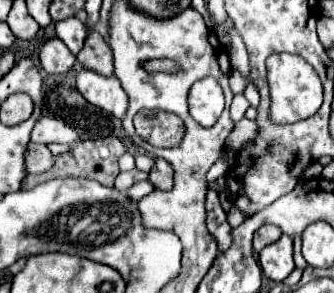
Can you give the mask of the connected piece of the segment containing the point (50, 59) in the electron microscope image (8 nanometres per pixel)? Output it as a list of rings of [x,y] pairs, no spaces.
[[[57,37],[47,39],[43,43],[39,59],[41,59],[41,65],[47,73],[67,73],[75,63],[75,55]]]

